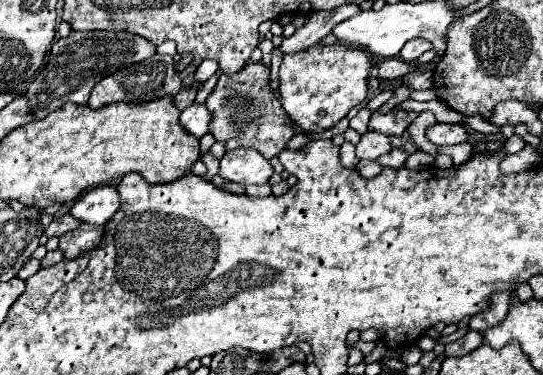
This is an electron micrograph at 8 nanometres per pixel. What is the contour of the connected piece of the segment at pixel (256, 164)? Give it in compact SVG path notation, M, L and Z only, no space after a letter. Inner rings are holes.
M233 149L221 159L219 175L241 185L265 185L273 175L273 167L257 149Z

